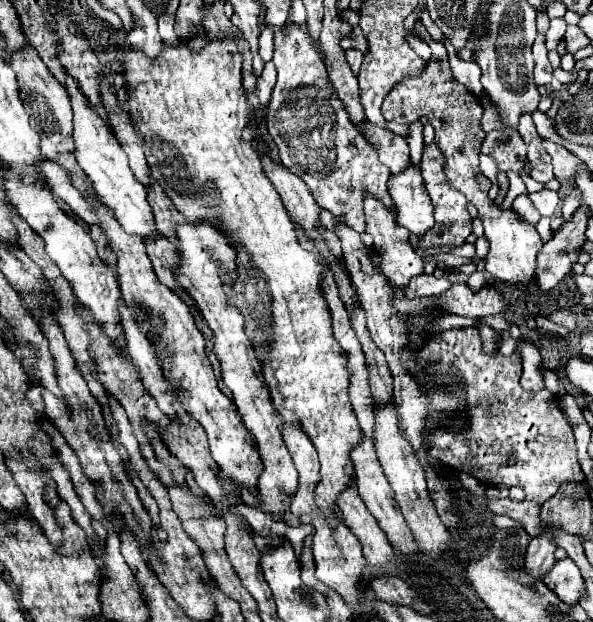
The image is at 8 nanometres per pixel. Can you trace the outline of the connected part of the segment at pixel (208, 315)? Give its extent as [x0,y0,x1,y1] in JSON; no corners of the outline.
[174,222,298,520]

